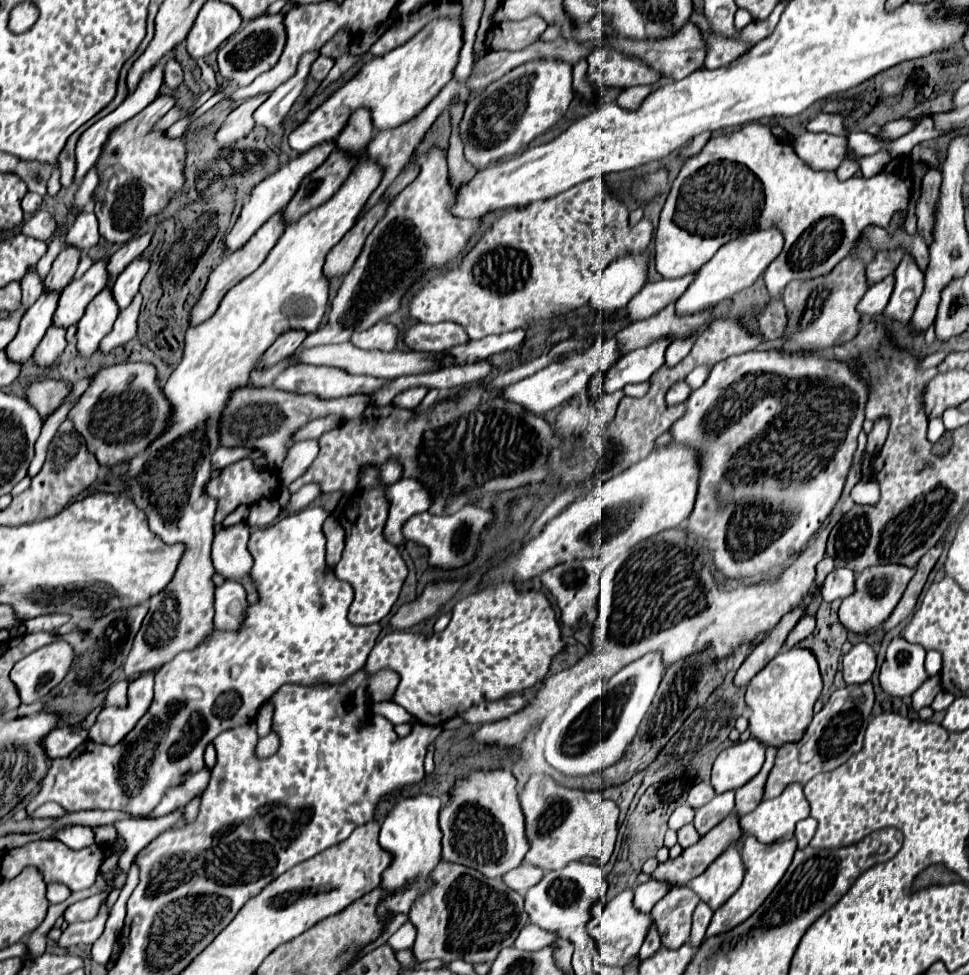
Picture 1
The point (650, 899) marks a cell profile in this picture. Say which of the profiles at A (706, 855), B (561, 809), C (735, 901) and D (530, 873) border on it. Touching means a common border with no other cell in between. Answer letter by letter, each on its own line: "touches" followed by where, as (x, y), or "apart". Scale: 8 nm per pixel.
A: touches (663, 880)
B: apart
C: apart
D: apart

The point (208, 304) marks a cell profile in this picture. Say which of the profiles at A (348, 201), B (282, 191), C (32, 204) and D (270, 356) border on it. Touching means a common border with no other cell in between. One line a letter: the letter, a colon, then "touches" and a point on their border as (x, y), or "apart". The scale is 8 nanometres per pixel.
A: touches (242, 280)
B: touches (255, 231)
C: apart
D: apart

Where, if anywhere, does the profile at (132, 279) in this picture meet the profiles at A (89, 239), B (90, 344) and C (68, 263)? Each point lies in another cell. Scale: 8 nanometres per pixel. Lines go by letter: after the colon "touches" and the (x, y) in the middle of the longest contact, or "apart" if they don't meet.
A: apart
B: touches (114, 298)
C: apart

